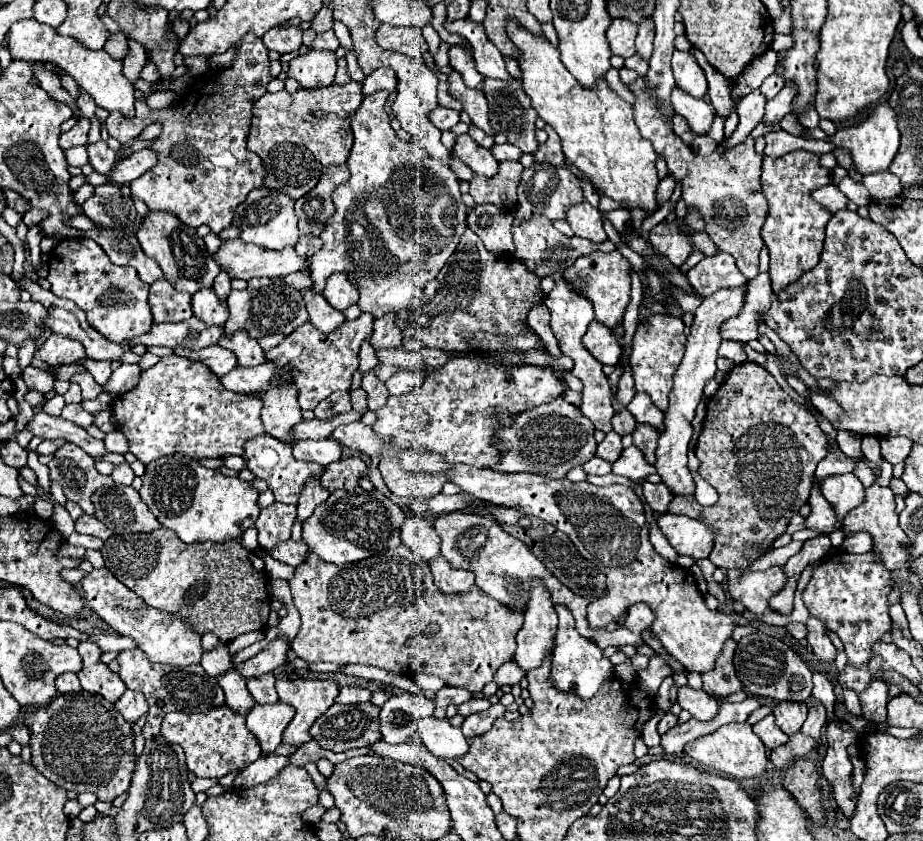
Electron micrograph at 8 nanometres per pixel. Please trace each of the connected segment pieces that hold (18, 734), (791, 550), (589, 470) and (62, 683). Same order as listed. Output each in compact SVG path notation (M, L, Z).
M19 721L9 733L13 735L13 739L15 739L21 747L25 747L25 745L29 743L29 731L27 731L27 725L25 725L23 721Z
M791 541L789 545L785 547L779 547L779 549L773 549L771 553L755 559L747 569L743 571L757 571L757 569L767 569L767 567L773 567L773 565L783 565L791 555L795 555L799 549L801 549L803 543L797 543L797 541Z
M593 457L591 461L587 461L587 463L583 465L583 471L585 471L587 475L607 475L607 473L611 471L611 463L609 463L609 461L603 461L603 459L599 459L599 457Z
M63 673L61 677L57 677L55 685L57 685L59 693L77 693L77 691L81 691L81 685L79 685L79 679L77 679L75 673Z

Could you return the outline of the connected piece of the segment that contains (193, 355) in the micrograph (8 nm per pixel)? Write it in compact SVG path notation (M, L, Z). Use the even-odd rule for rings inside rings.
M211 345L199 351L187 351L187 349L175 349L175 355L181 357L189 357L193 361L201 361L203 365L207 365L217 377L227 375L231 369L237 367L235 363L235 355L229 349L223 349L219 345Z

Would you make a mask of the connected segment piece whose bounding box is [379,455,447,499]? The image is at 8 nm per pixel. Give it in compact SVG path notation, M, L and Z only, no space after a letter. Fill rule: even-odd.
M387 455L379 463L379 471L383 475L385 485L391 489L393 495L399 497L417 497L429 499L437 495L447 481L447 475L423 475L423 473L407 473L403 471L395 459Z

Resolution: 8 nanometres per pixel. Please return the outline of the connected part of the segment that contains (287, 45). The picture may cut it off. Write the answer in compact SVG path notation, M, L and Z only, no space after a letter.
M273 27L265 33L263 43L267 45L267 49L275 49L277 53L293 53L303 45L301 35L303 35L301 27L287 27L287 29Z

